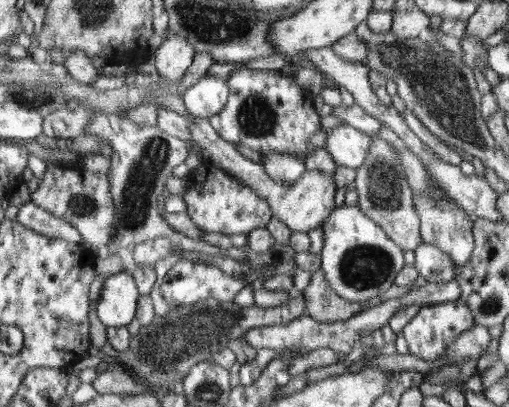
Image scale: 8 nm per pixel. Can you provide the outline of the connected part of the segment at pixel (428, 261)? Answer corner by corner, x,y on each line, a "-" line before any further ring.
423,241
413,254
419,275
428,282
449,282
457,279
458,269
453,259
437,245

